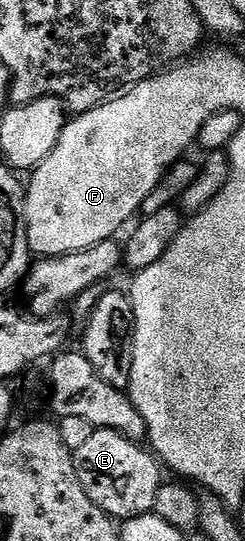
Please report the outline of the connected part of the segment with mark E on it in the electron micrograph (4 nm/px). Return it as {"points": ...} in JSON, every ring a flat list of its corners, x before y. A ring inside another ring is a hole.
{"points":[[95,429,92,439,76,450,76,464,88,499,115,519,151,512,164,484,164,469,159,458,149,448,111,429]]}

